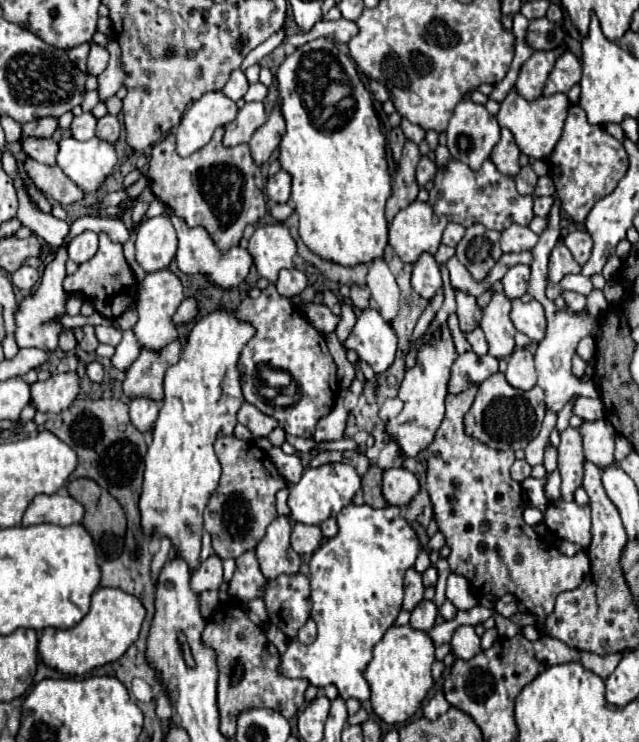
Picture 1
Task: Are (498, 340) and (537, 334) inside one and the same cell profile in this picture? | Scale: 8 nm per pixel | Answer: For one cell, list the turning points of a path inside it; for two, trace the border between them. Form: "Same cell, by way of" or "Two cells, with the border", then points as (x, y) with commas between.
Two cells, with the border (511, 300), (511, 312), (509, 313), (509, 315), (511, 321), (513, 322), (513, 325), (515, 325), (518, 332)

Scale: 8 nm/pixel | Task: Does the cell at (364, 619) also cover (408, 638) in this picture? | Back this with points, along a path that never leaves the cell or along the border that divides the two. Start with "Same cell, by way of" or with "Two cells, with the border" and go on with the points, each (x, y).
Two cells, with the border (370, 700), (370, 687), (364, 676), (365, 669), (373, 658), (375, 645), (381, 641), (387, 629), (394, 625)

